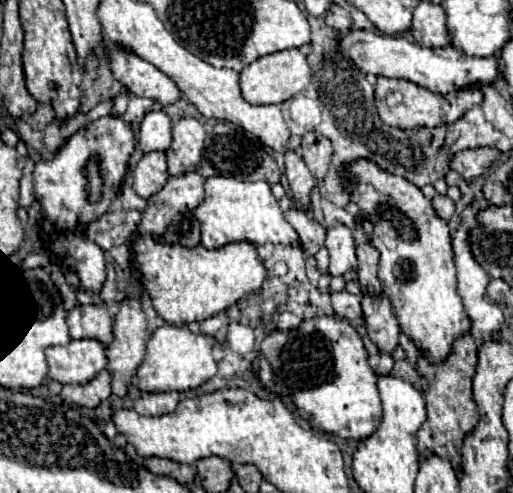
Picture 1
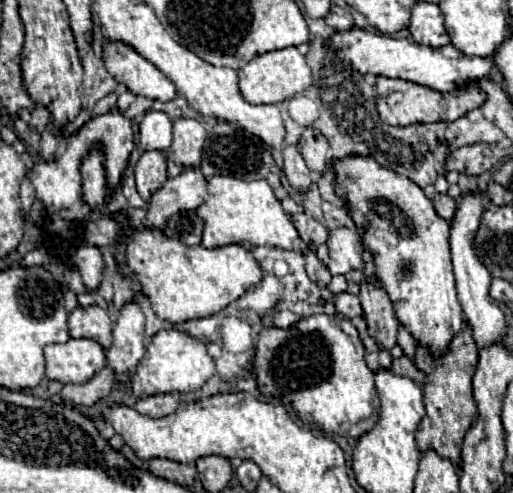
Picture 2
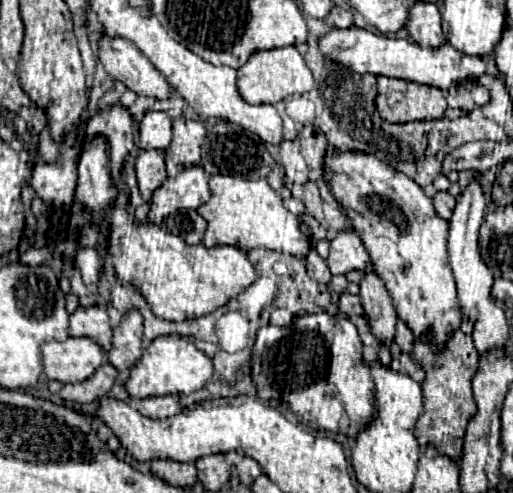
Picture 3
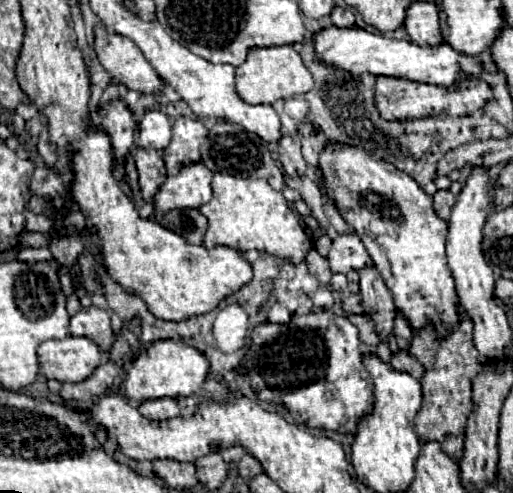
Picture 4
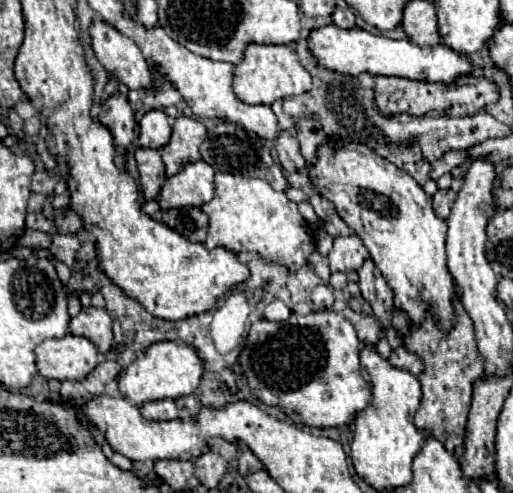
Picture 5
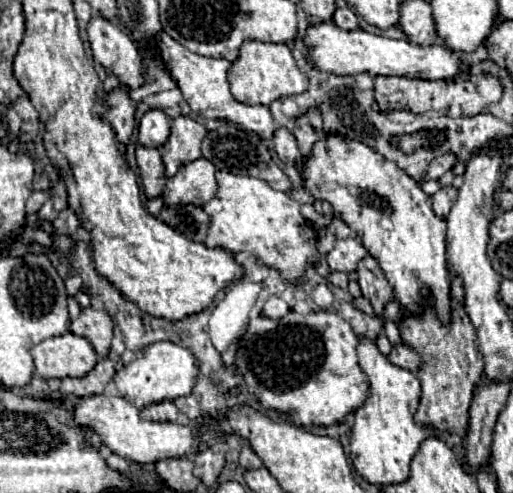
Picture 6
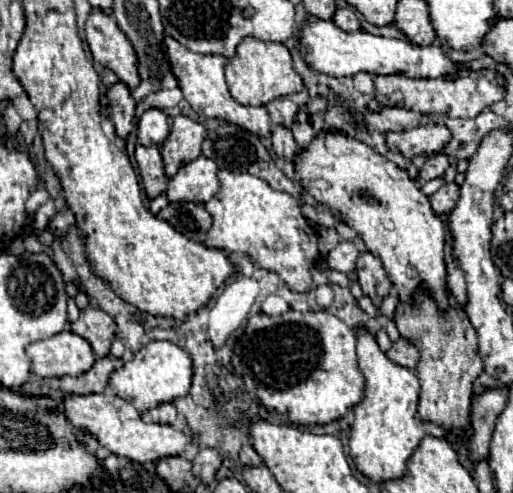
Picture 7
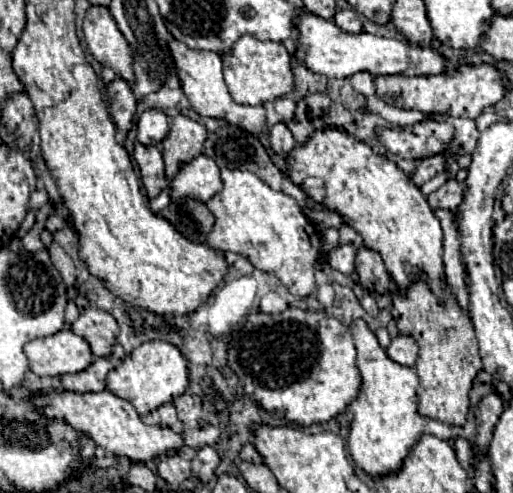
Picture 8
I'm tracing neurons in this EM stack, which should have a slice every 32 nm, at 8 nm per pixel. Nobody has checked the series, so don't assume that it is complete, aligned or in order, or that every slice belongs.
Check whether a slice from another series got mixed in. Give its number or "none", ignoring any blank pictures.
none

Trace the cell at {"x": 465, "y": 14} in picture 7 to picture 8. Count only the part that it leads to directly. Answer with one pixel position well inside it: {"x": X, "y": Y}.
{"x": 460, "y": 11}

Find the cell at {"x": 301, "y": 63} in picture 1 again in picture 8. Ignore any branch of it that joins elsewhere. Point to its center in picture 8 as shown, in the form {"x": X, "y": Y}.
{"x": 257, "y": 72}

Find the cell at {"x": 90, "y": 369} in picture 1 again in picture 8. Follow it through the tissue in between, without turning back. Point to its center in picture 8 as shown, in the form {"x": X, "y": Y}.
{"x": 66, "y": 353}

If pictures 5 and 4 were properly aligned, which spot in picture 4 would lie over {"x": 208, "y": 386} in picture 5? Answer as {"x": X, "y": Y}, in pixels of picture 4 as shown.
{"x": 208, "y": 386}

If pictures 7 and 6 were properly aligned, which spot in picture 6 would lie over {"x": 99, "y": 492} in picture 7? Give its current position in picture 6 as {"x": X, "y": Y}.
{"x": 99, "y": 492}

